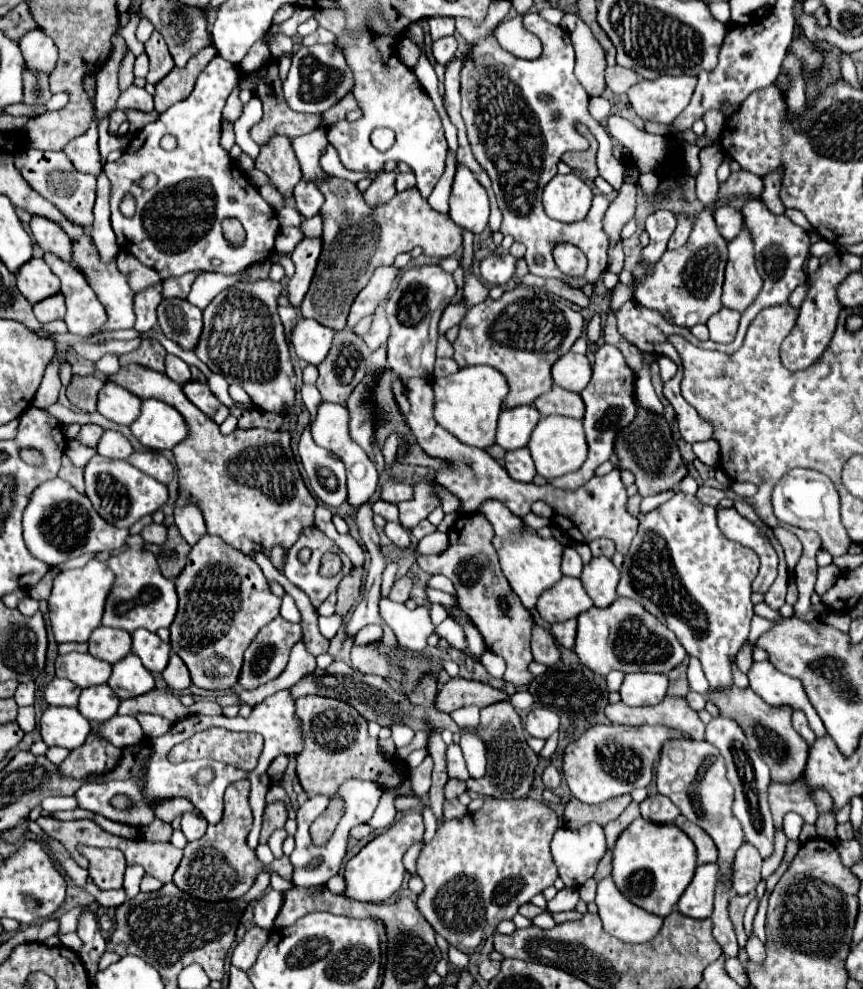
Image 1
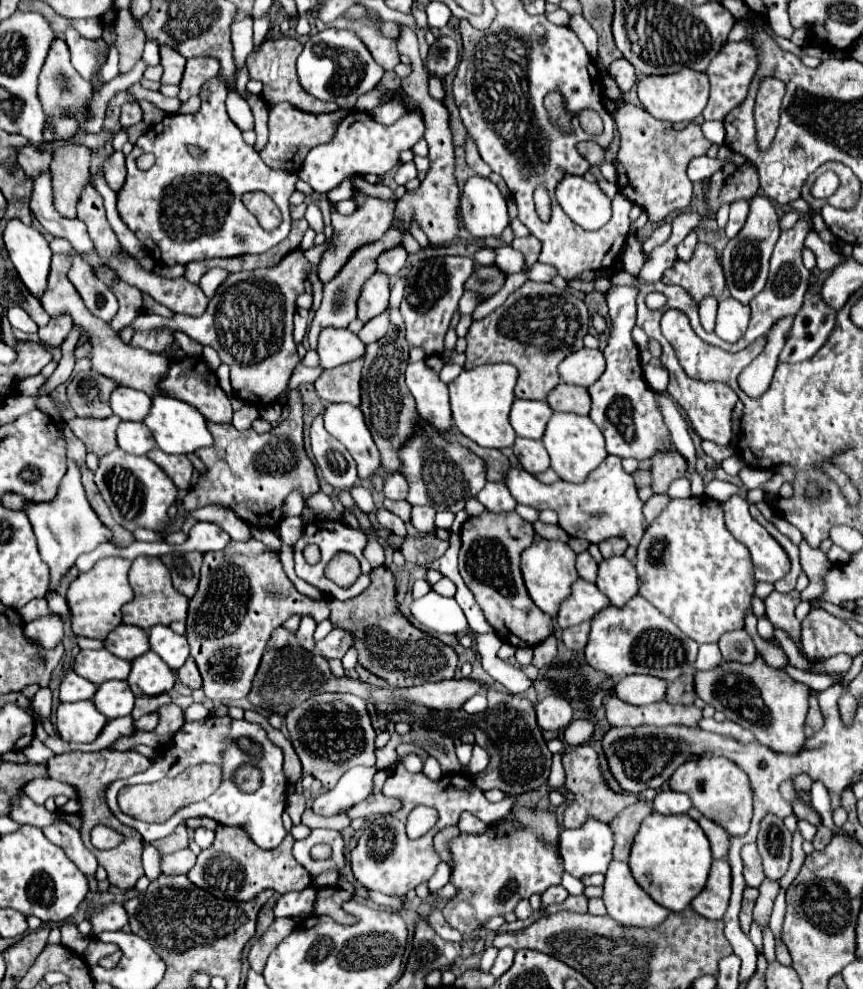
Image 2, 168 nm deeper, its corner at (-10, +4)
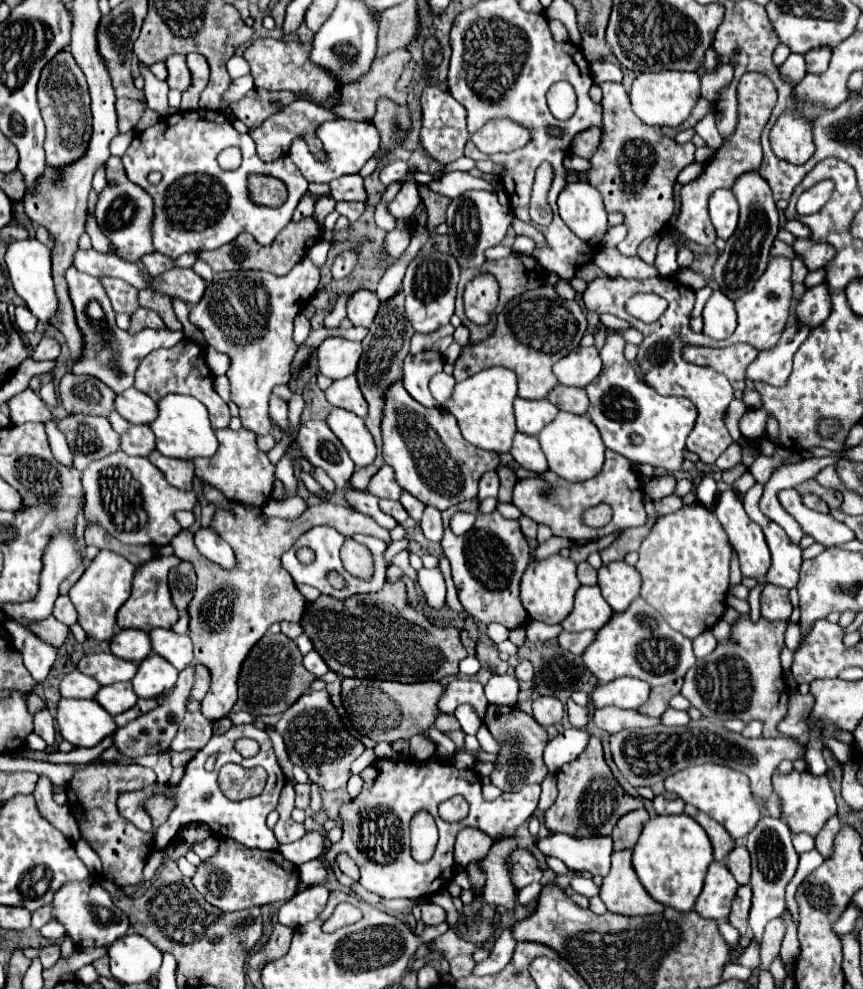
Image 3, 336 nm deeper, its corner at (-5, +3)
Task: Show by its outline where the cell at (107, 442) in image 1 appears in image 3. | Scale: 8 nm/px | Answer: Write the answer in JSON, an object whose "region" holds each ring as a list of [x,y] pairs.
{"region":[[[132,425],[124,435],[122,435],[122,443],[120,449],[128,455],[140,455],[140,457],[148,457],[156,447],[154,447],[156,439],[154,433],[150,429],[150,425]]]}

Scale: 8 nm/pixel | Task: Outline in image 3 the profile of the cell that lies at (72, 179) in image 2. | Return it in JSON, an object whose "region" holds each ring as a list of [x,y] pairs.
{"region":[[[70,51],[58,53],[44,69],[38,83],[38,105],[42,119],[46,123],[46,165],[60,167],[72,163],[86,151],[86,143],[92,135],[92,115],[90,115],[90,95],[82,69],[76,65]]]}

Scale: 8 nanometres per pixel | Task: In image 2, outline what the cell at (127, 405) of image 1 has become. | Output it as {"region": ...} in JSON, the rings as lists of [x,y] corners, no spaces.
{"region":[[[117,386],[111,394],[111,410],[121,420],[143,420],[149,408],[151,408],[151,398],[141,390]]]}

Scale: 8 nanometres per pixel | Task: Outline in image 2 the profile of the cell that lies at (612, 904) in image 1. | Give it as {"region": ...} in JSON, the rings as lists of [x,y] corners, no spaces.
{"region":[[[611,862],[607,874],[605,874],[605,884],[603,884],[603,902],[607,906],[607,914],[621,926],[633,926],[633,928],[657,928],[663,924],[663,920],[669,916],[669,910],[655,904],[653,898],[641,890],[637,882],[633,882],[631,872],[627,862]]]}

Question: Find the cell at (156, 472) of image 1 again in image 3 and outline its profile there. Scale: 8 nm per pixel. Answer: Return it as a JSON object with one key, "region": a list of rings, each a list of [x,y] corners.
{"region":[[[152,451],[148,457],[162,473],[164,477],[178,489],[192,489],[192,481],[194,481],[194,463],[192,461],[182,461],[182,459],[170,459],[164,457],[158,451]]]}

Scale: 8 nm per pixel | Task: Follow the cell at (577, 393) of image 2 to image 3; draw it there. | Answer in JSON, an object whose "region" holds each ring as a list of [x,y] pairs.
{"region":[[[556,385],[550,391],[548,401],[554,403],[560,411],[568,411],[574,415],[586,415],[586,411],[588,411],[588,397],[586,397],[586,391],[580,387]]]}

